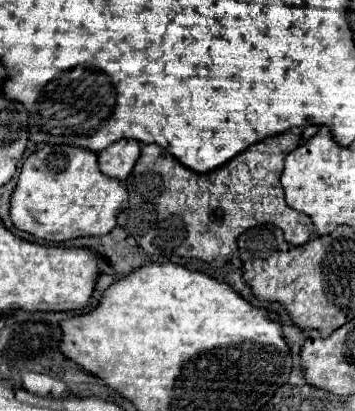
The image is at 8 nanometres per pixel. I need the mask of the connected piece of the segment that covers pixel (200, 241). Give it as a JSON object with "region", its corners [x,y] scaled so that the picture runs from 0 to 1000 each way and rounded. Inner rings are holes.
{"region":[[[808,316],[713,350],[639,399],[577,423],[532,414],[448,350],[408,350],[397,384],[352,438],[363,501],[341,516],[330,545],[425,623],[561,628],[606,647],[634,637],[617,623],[623,594],[668,599],[668,574],[730,545],[786,550],[814,594],[848,599],[887,569],[882,535],[808,501],[786,443],[803,380],[842,345],[848,316]]]}

